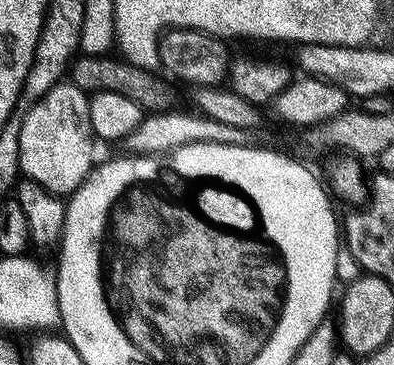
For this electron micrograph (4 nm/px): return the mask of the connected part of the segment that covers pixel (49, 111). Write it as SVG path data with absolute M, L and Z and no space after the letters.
M71 81L50 89L34 105L30 117L26 117L26 125L22 125L20 169L25 180L42 185L42 189L57 197L71 197L87 183L98 163L98 140L90 117L91 108L89 92L78 89Z

